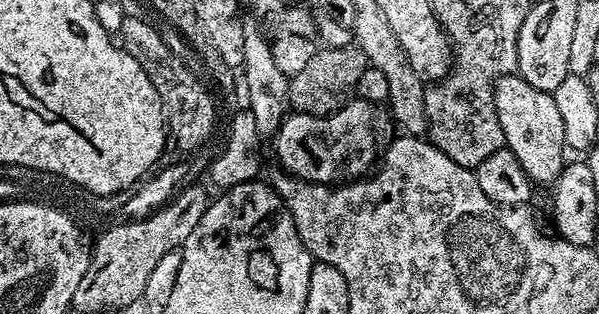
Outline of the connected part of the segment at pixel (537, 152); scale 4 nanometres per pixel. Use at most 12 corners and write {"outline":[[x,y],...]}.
{"outline":[[517,73],[494,87],[505,149],[531,183],[568,161],[549,90]]}

